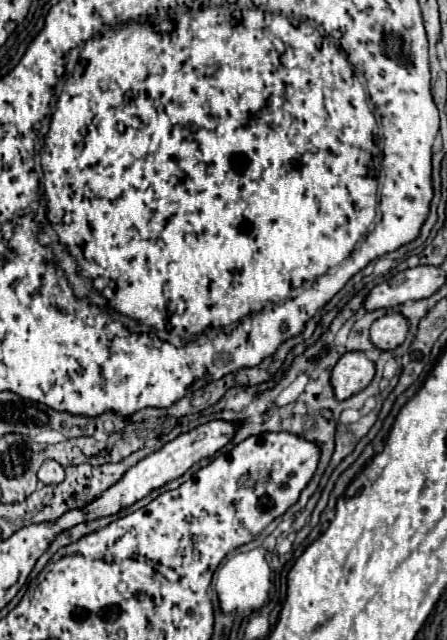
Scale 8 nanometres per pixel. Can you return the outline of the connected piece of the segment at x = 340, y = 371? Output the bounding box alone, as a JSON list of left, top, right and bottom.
[331,351,375,401]

